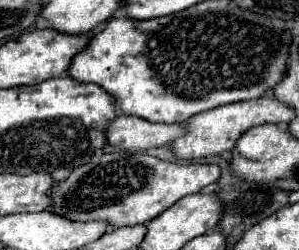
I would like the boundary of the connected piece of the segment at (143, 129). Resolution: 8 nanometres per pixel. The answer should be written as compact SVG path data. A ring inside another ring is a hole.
M119 115L113 119L107 131L107 139L115 147L123 147L127 151L133 149L151 149L151 147L163 147L177 137L185 135L183 125L167 125L167 123L151 123L141 117L131 115Z

